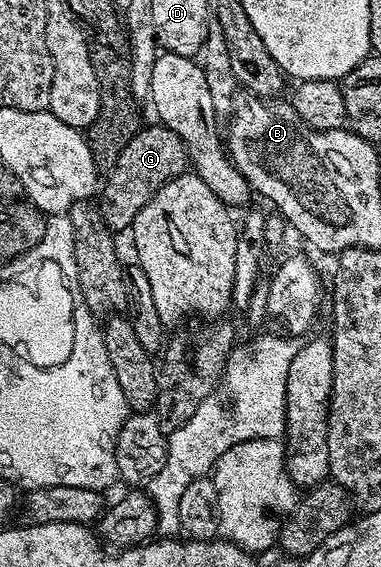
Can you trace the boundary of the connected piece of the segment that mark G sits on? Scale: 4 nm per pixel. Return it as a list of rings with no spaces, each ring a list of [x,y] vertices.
[[[164,125],[157,127],[142,126],[131,141],[127,141],[127,149],[119,153],[113,167],[108,168],[103,179],[103,190],[100,192],[99,210],[101,220],[114,233],[128,232],[132,228],[135,217],[151,201],[151,197],[165,183],[170,183],[175,177],[186,174],[190,166],[189,155],[181,140],[171,128]]]

